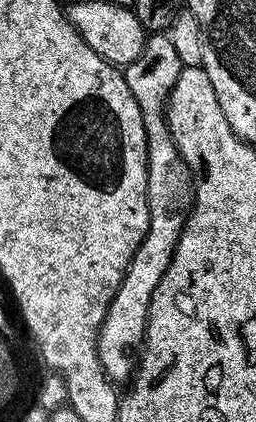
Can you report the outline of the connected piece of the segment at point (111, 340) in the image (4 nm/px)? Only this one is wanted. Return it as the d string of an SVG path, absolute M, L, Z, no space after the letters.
M155 32L148 37L141 56L123 70L123 79L137 100L137 108L141 108L141 120L145 124L149 228L127 266L97 336L97 356L108 378L116 384L126 383L134 375L137 355L147 332L147 313L153 292L157 284L161 284L161 276L165 276L169 260L173 260L177 240L195 201L196 179L181 152L177 152L177 144L173 144L173 136L167 127L167 97L173 84L177 84L177 76L181 76L183 68L181 56L177 56L177 48L173 48L170 37L166 33Z

